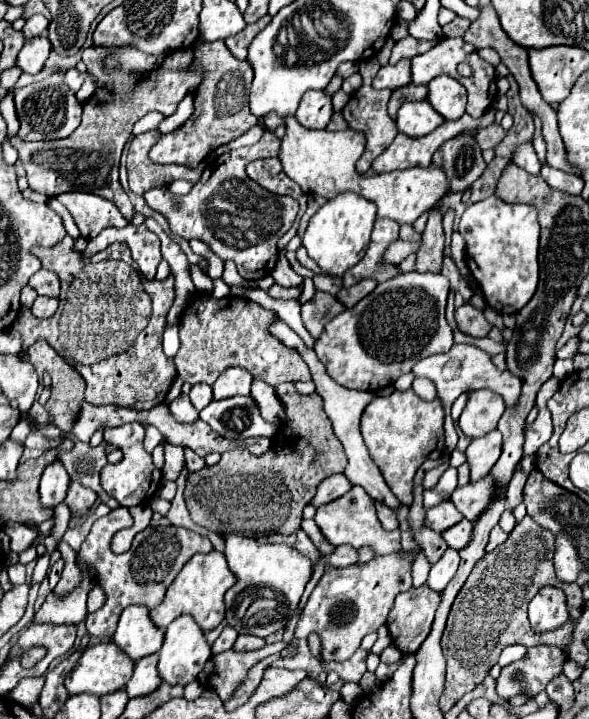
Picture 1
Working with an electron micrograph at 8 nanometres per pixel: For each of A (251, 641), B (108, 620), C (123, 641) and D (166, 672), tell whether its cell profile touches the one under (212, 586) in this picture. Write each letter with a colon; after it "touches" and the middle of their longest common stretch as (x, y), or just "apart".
A: apart
B: touches (178, 574)
C: touches (154, 623)
D: touches (190, 616)

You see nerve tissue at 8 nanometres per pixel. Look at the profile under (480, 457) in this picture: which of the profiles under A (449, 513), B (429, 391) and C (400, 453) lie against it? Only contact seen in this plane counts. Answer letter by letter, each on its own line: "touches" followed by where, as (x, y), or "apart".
A: apart
B: apart
C: apart

